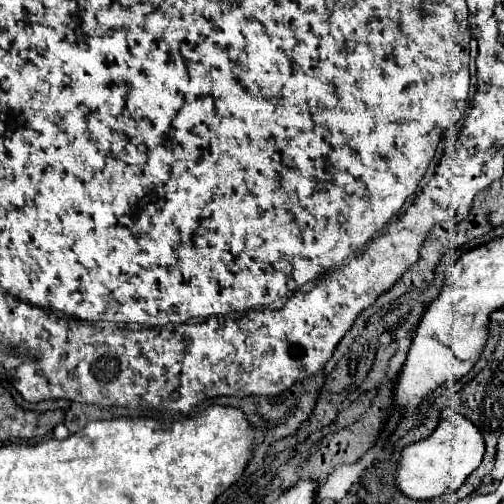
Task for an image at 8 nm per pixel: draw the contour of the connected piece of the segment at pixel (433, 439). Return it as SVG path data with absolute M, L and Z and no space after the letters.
M445 411L437 429L401 451L401 459L395 467L395 485L397 489L413 501L429 501L447 491L455 491L463 481L481 465L485 453L485 441L479 429L455 411Z

